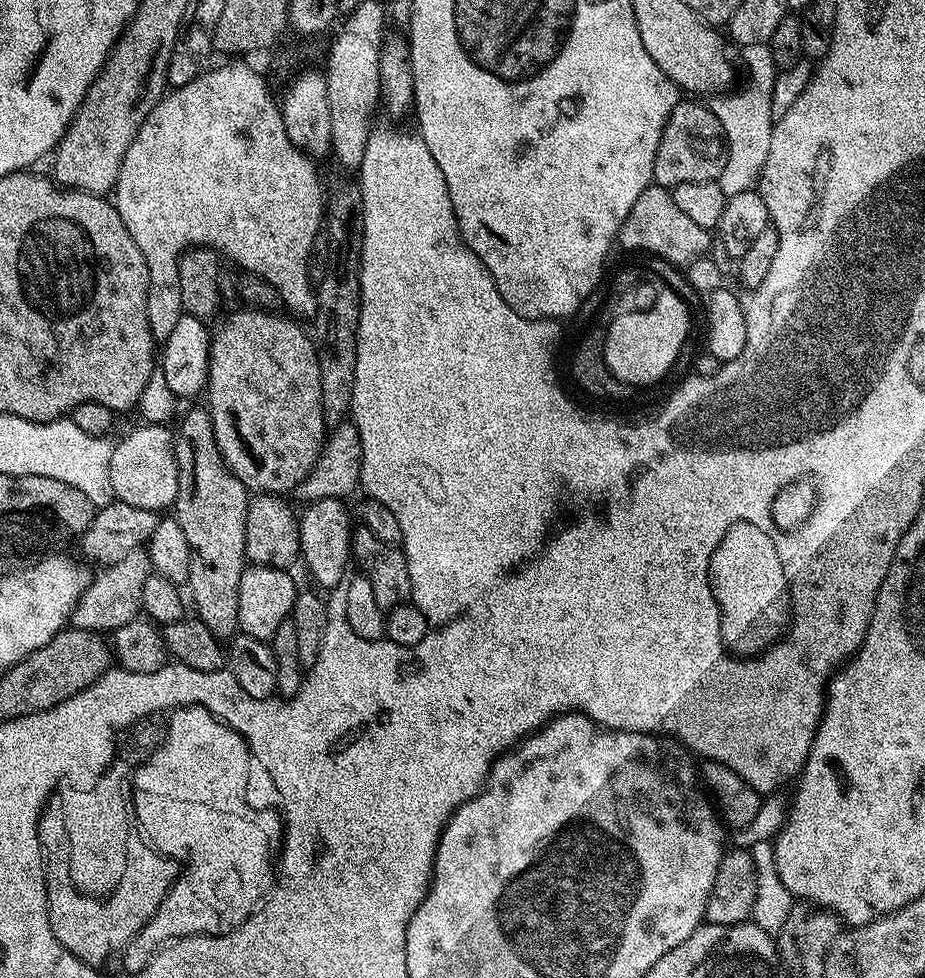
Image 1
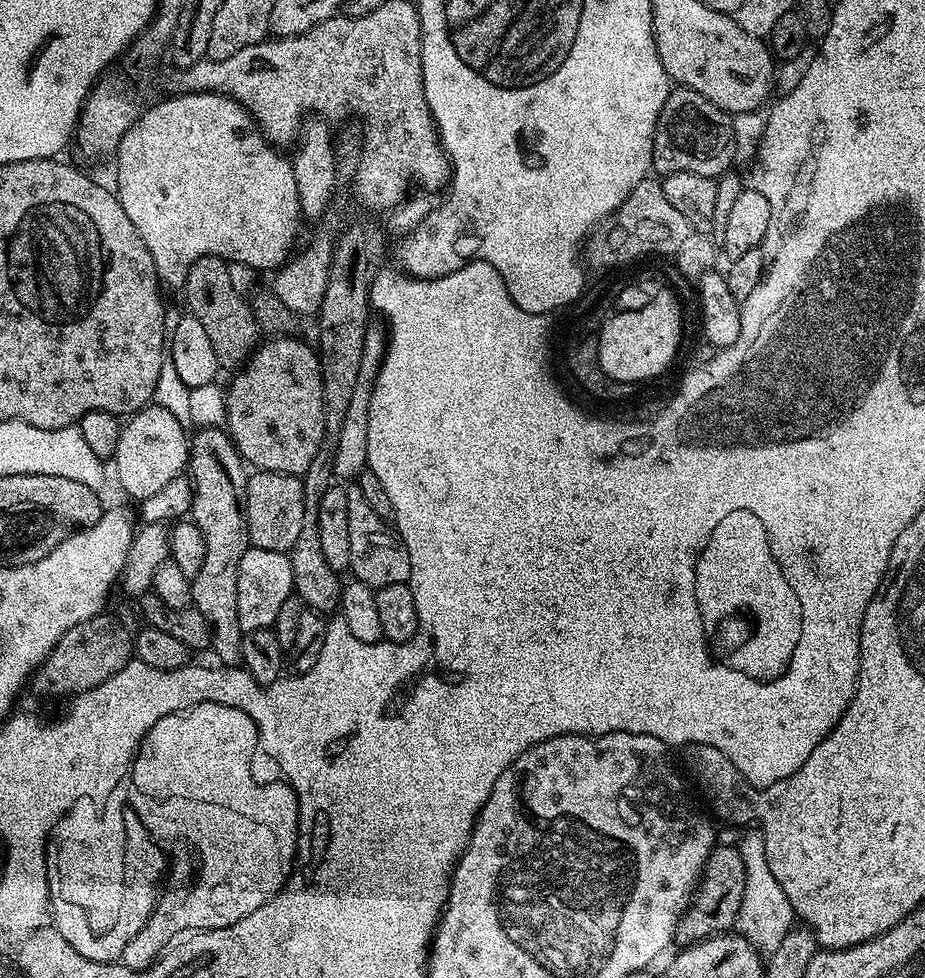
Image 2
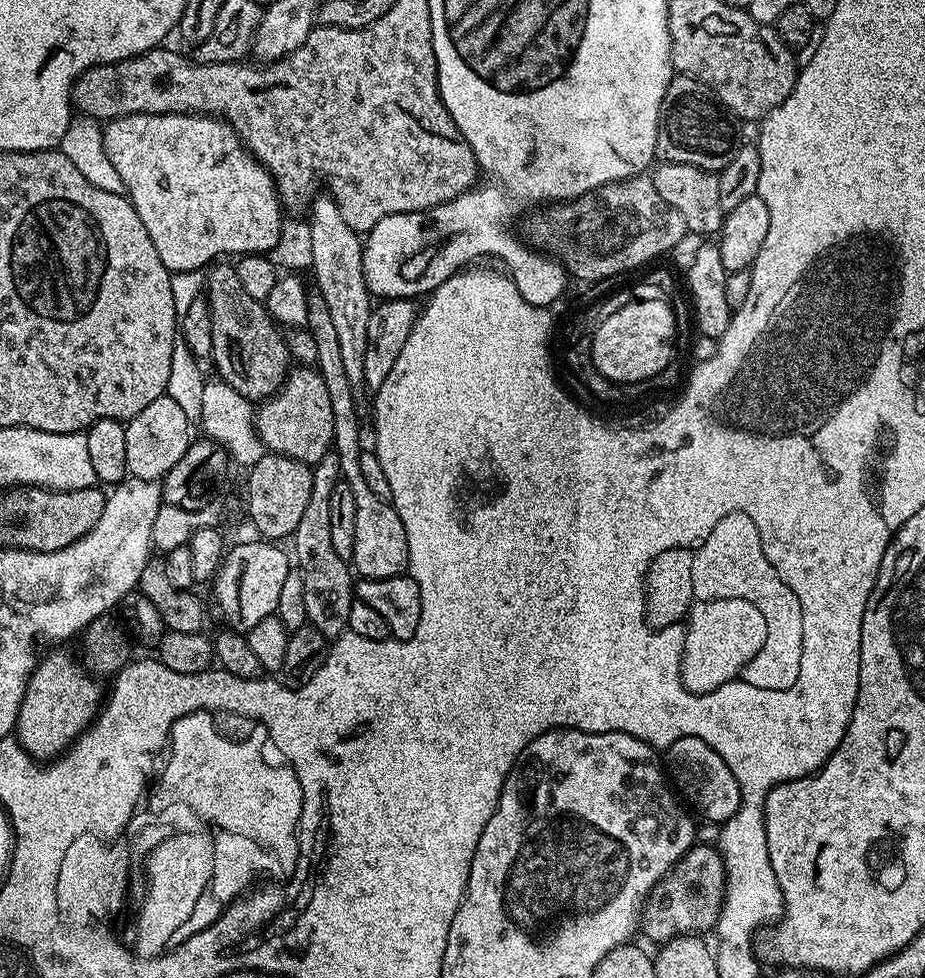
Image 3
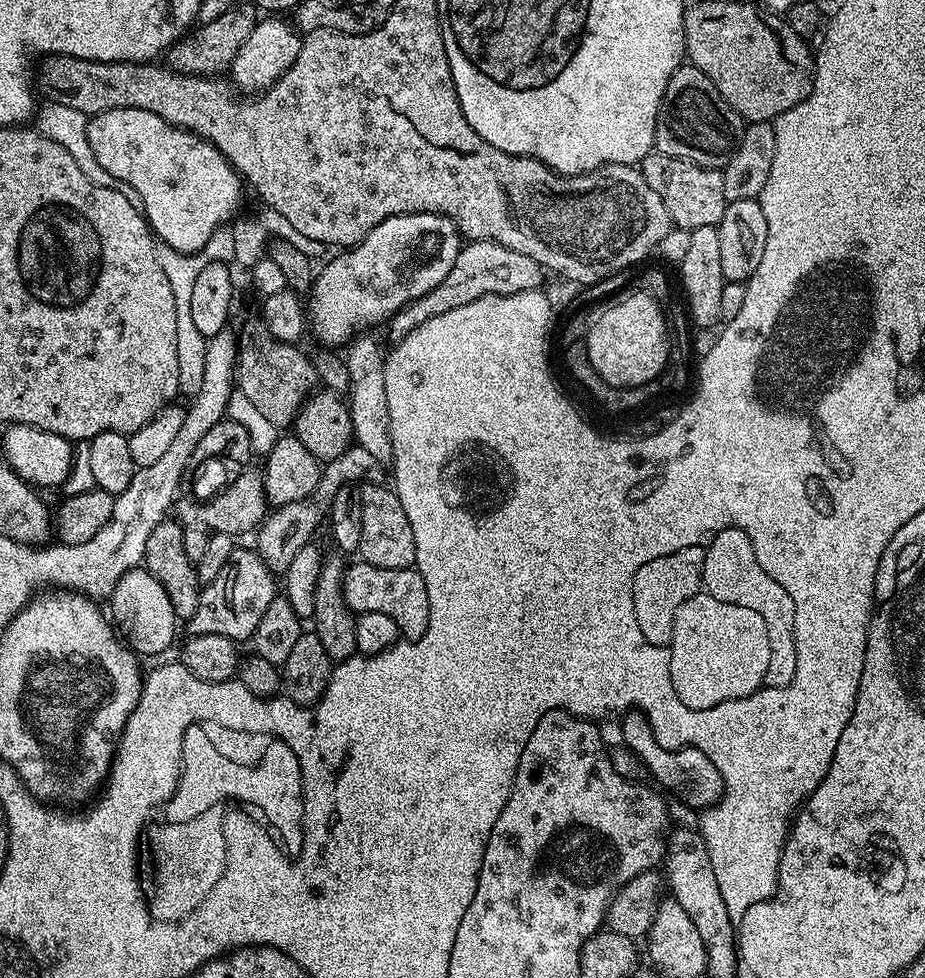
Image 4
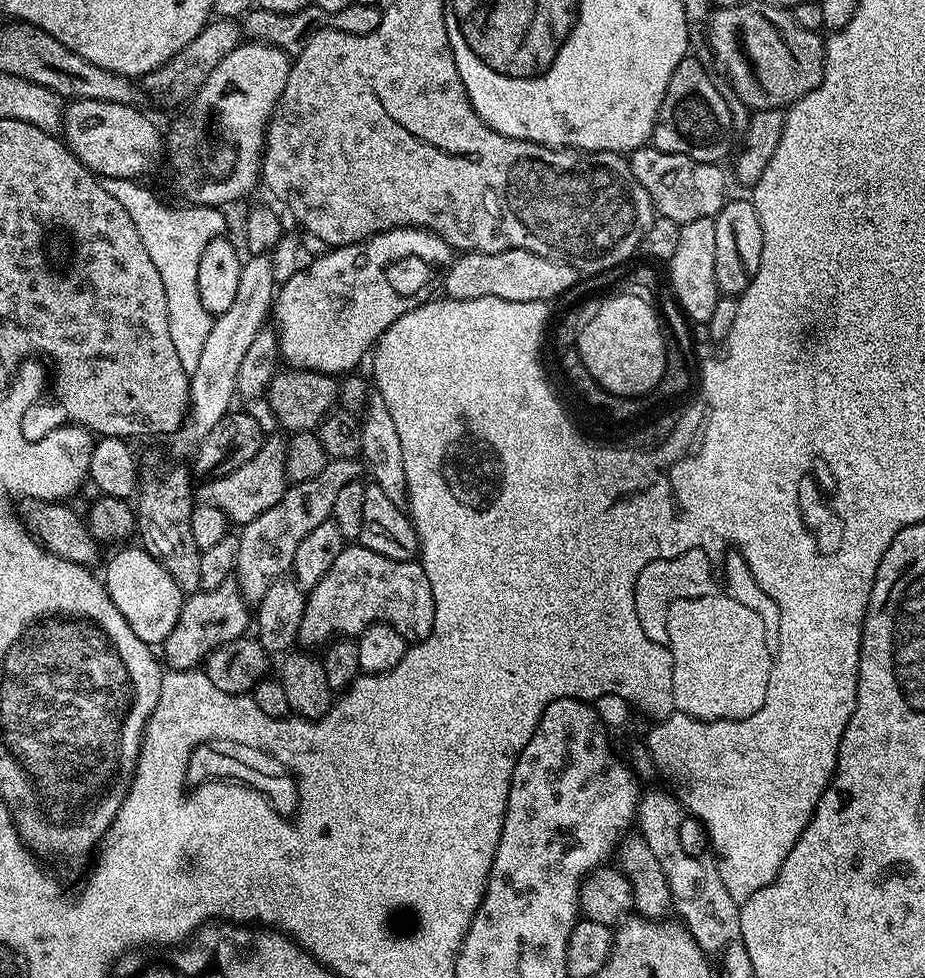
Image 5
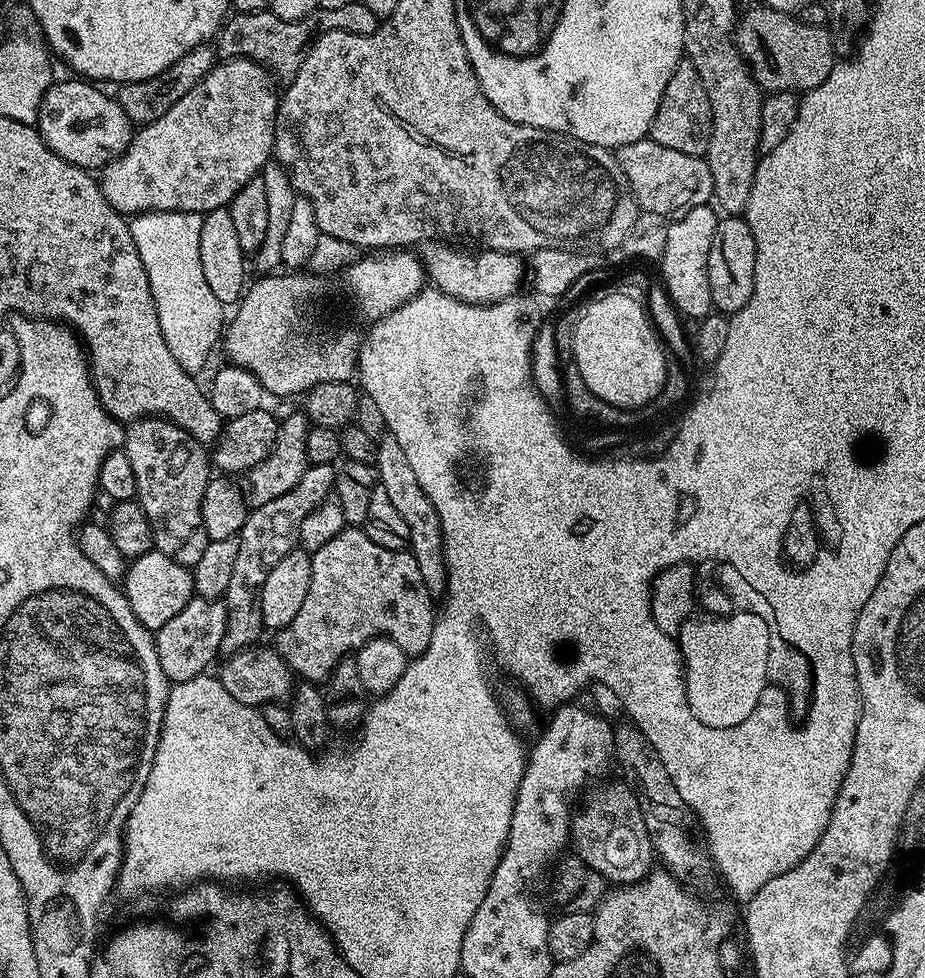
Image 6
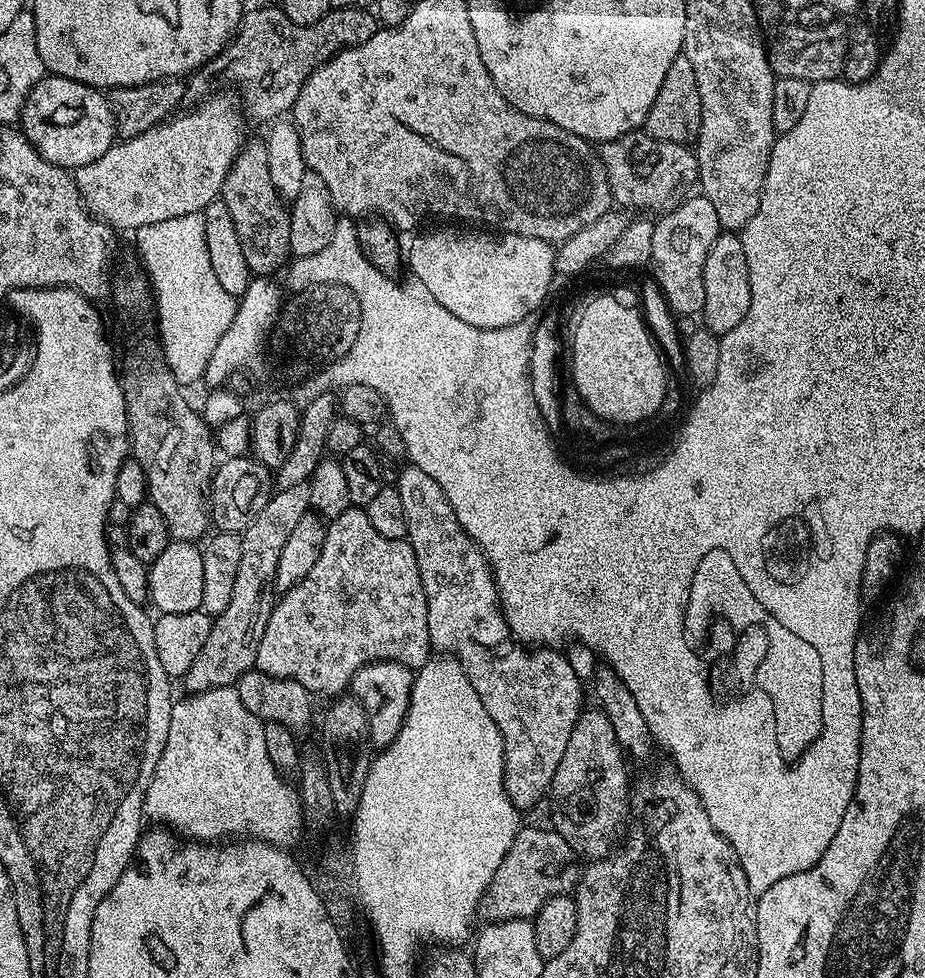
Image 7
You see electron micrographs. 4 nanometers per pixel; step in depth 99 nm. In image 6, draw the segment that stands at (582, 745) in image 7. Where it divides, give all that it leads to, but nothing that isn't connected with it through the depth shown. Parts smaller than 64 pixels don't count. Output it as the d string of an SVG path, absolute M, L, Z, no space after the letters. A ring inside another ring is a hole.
M601 783L599 785L601 788L597 792L589 791L587 793L587 795L589 794L588 801L581 808L578 808L578 811L573 815L570 829L570 844L575 855L579 856L582 862L586 862L586 866L590 866L590 870L602 874L605 881L616 886L636 884L643 880L654 868L654 864L652 864L652 860L654 861L652 839L646 830L646 818L642 814L636 793L632 791L627 783L619 783Z

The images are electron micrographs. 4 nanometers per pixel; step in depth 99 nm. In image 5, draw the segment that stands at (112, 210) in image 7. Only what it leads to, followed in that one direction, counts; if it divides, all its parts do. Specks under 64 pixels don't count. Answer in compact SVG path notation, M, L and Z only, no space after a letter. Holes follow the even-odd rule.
M242 42L214 70L187 105L188 117L180 120L166 136L166 152L172 155L172 168L176 171L176 184L184 191L189 205L219 209L220 204L232 204L255 190L262 180L262 161L264 158L264 137L268 130L268 121L276 104L286 90L286 78L290 78L292 60L289 53L273 44ZM216 124L216 137L207 136L204 128Z

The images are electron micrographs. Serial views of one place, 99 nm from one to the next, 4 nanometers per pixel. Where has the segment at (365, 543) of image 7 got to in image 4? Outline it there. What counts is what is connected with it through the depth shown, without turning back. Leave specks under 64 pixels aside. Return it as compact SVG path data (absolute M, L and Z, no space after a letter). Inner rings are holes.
M363 562L349 563L344 569L344 598L348 607L356 614L362 612L377 612L386 614L396 625L404 640L417 640L426 634L426 626L430 622L430 598L428 584L422 582L422 574L415 567L402 570L386 570L386 566L370 566Z

